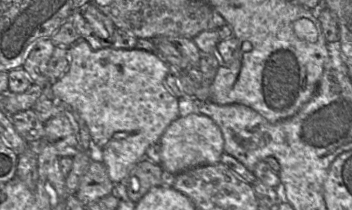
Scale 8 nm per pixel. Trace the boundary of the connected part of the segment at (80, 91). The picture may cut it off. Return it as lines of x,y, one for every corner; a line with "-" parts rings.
83,39
69,47
69,67
66,73
49,86
47,93
58,103
66,103
75,109
86,123
90,136
92,161
102,162
110,180
123,182
132,168
145,158
149,146
159,143
166,128
179,116
194,112
197,102
193,98
176,98
166,87
165,77
169,64
154,53
139,49
104,48
94,50

